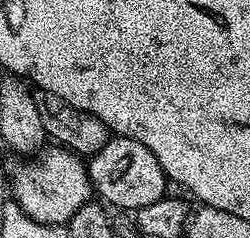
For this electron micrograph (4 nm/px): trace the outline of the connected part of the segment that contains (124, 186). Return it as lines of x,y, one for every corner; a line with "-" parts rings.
108,136
105,147
89,158
86,167
94,196
112,210
136,211
168,196
169,182
161,163
157,163
157,157
145,143
137,143
132,137

